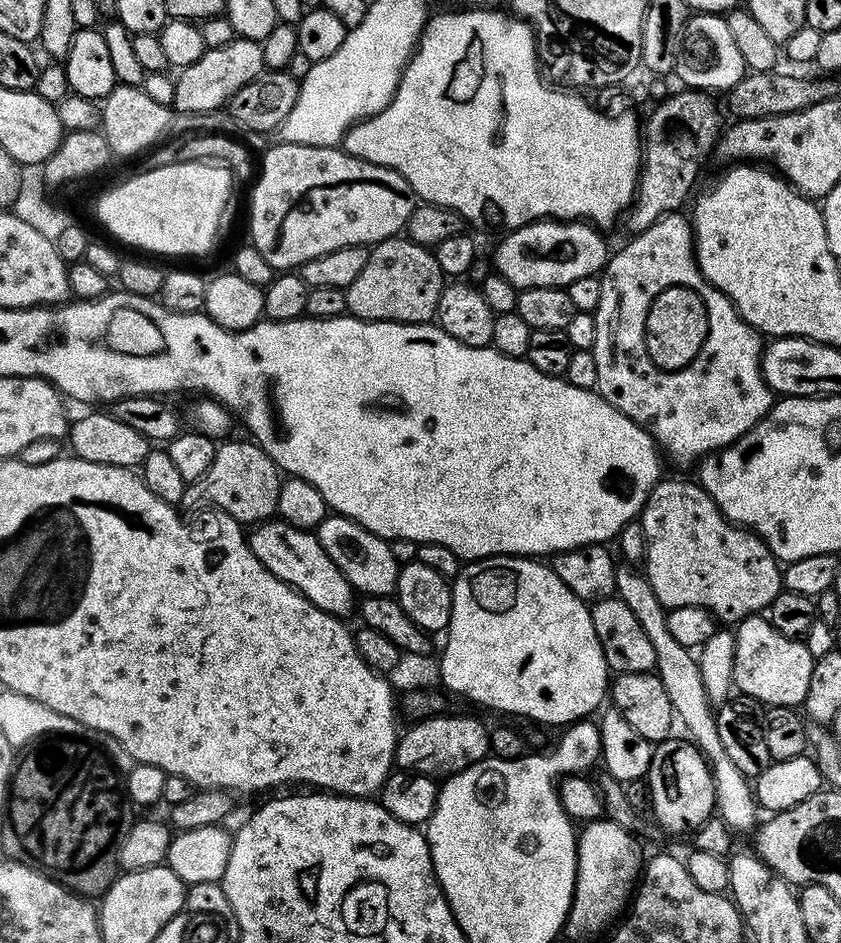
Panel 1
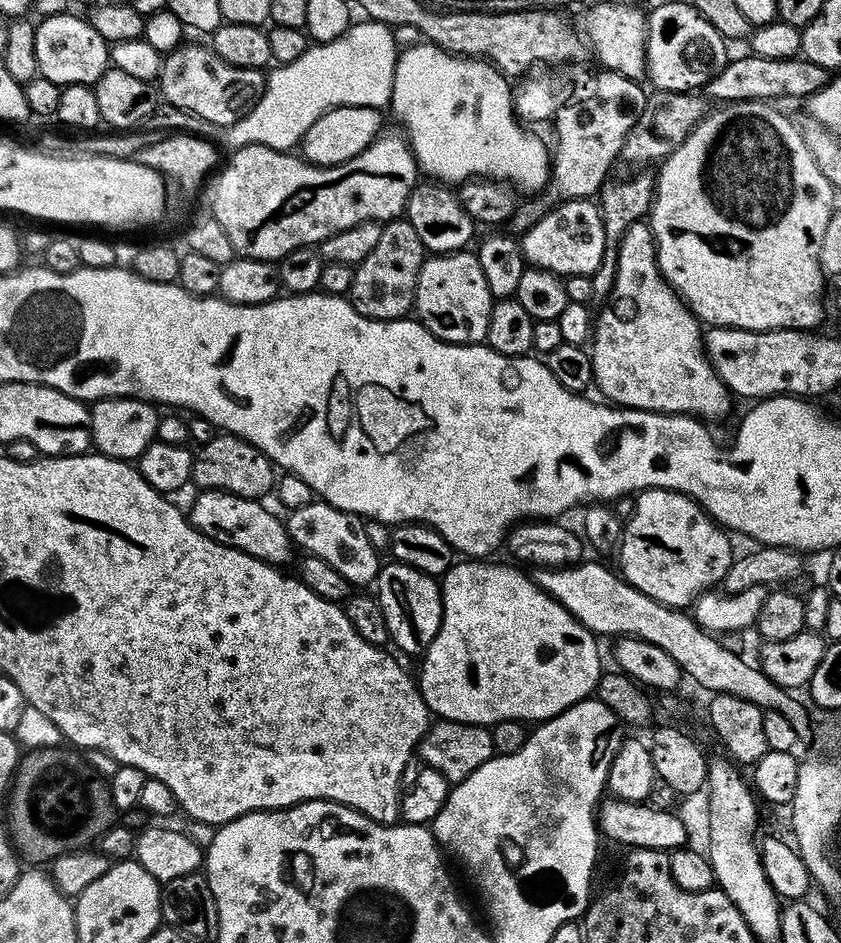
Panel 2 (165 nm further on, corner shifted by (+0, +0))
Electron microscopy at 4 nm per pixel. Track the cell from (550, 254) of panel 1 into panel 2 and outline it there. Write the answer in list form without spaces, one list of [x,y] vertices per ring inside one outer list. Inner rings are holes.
[[[585,198],[582,200],[565,199],[564,204],[557,203],[544,217],[530,230],[526,230],[520,240],[520,245],[524,251],[525,261],[533,268],[550,270],[554,274],[565,278],[570,276],[590,276],[602,262],[602,254],[606,246],[606,230],[602,226],[602,214],[600,213],[599,203],[595,199]]]

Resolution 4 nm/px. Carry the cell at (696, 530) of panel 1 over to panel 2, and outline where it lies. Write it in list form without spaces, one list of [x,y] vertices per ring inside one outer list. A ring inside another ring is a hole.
[[[647,488],[636,497],[633,516],[626,520],[626,527],[619,541],[620,568],[619,575],[630,586],[642,594],[654,598],[667,608],[687,609],[696,600],[698,594],[711,589],[712,560],[720,556],[716,547],[723,542],[725,533],[710,519],[707,512],[691,496],[665,488]]]

